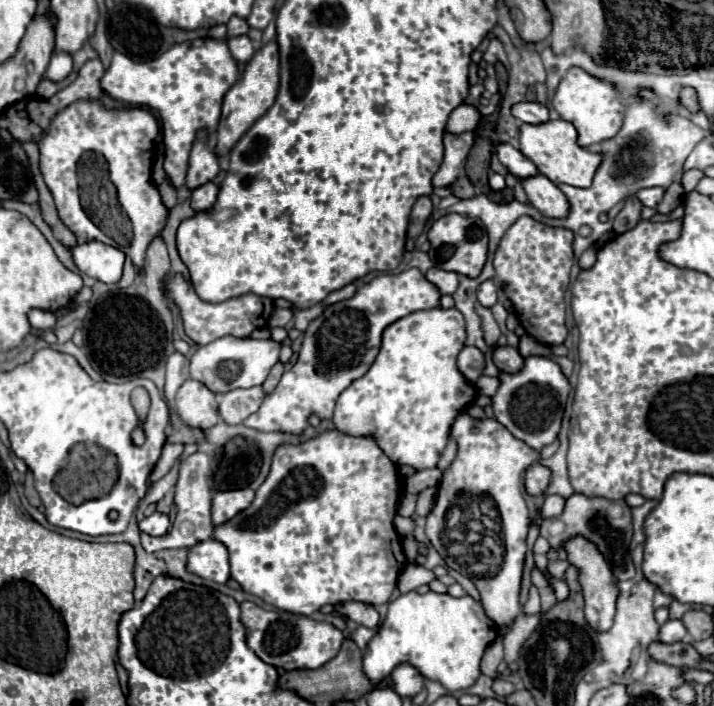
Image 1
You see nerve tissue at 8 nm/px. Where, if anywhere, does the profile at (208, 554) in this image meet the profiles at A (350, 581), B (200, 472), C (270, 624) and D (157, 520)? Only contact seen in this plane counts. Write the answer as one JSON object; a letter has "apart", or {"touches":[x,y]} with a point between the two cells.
{"A":{"touches":[228,553]},"B":{"touches":[200,542]},"C":"apart","D":"apart"}

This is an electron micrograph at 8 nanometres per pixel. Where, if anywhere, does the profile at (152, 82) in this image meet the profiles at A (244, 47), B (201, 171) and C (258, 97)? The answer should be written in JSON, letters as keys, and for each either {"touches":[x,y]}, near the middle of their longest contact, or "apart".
{"A":{"touches":[231,54]},"B":{"touches":[191,149]},"C":{"touches":[223,99]}}

